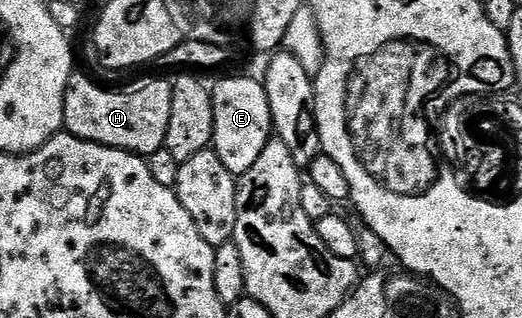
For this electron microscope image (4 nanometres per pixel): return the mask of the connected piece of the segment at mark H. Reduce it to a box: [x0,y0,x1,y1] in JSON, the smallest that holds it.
[63,74,173,157]

